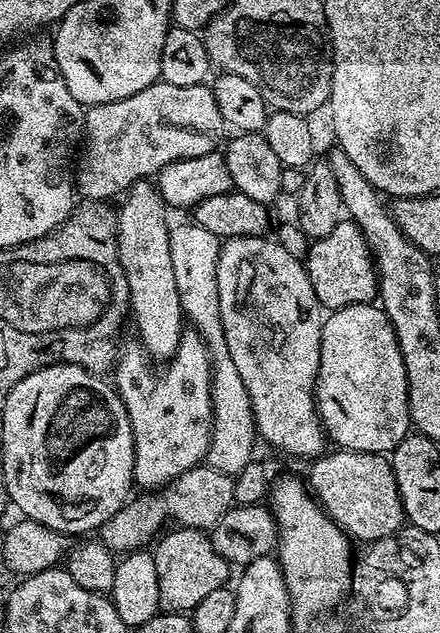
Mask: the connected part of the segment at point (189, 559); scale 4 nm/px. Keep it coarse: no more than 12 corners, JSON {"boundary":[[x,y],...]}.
{"boundary":[[207,531],[158,540],[159,606],[190,613],[228,582]]}

